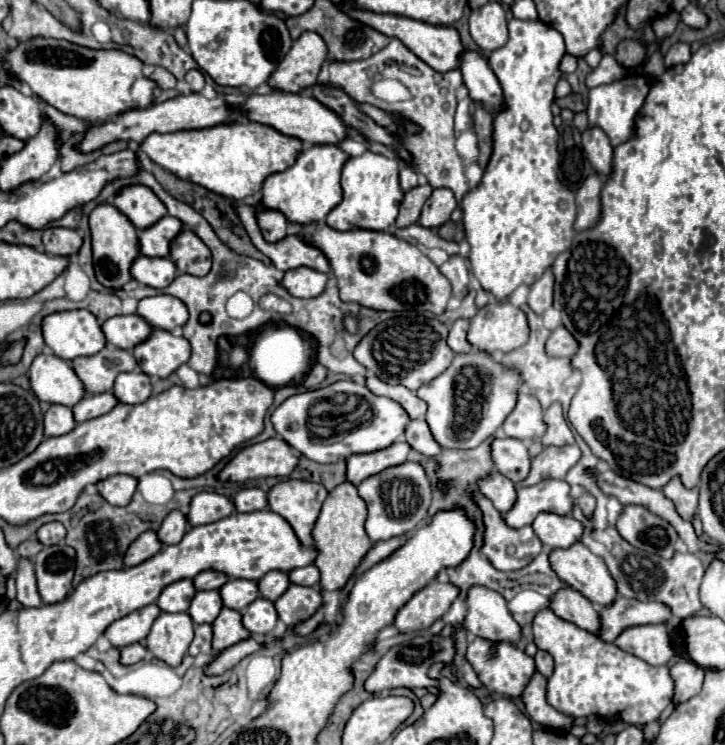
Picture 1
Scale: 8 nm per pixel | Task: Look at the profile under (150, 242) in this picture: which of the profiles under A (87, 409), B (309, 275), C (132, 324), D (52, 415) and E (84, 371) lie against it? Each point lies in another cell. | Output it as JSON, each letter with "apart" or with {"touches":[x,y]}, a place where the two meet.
{"A":"apart","B":"apart","C":"apart","D":"apart","E":"apart"}

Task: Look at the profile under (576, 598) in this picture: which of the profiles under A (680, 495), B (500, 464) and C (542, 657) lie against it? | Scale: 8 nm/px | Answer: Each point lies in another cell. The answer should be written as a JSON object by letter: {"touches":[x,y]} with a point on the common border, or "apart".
{"A":"apart","B":"apart","C":"apart"}

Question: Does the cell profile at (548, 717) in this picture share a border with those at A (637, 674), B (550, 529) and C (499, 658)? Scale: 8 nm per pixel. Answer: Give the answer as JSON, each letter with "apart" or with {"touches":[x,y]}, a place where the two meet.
{"A":{"touches":[551,705]},"B":"apart","C":{"touches":[527,684]}}

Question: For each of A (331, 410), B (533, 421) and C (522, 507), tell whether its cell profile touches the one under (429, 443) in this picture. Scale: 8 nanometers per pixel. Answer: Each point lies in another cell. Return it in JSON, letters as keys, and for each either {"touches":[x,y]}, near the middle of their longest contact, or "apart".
{"A":{"touches":[405,428]},"B":"apart","C":"apart"}

